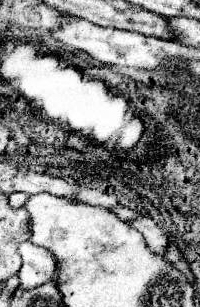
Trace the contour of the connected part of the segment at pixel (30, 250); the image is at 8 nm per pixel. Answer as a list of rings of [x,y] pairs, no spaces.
[[[21,242],[19,254],[23,260],[23,266],[19,270],[19,280],[23,290],[29,290],[43,282],[53,280],[55,258],[51,256],[49,250],[43,250],[31,242]]]

